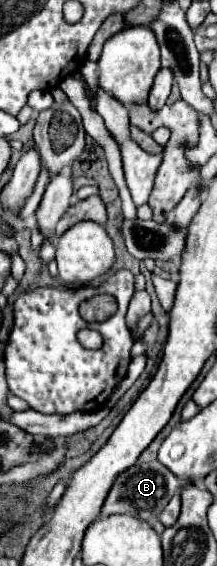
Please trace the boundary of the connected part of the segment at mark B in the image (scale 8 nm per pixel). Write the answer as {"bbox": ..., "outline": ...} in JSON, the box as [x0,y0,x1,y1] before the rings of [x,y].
{"bbox":[99,460,181,522],"outline":[[[157,460],[133,464],[129,470],[125,470],[123,474],[119,474],[115,478],[115,482],[113,482],[105,502],[103,502],[99,516],[107,518],[113,514],[127,514],[127,516],[135,516],[135,518],[145,520],[145,522],[155,522],[157,516],[161,514],[161,510],[167,506],[167,502],[179,490],[179,486],[181,486],[179,478],[175,478],[175,474],[171,474],[171,470],[167,470]]]}

